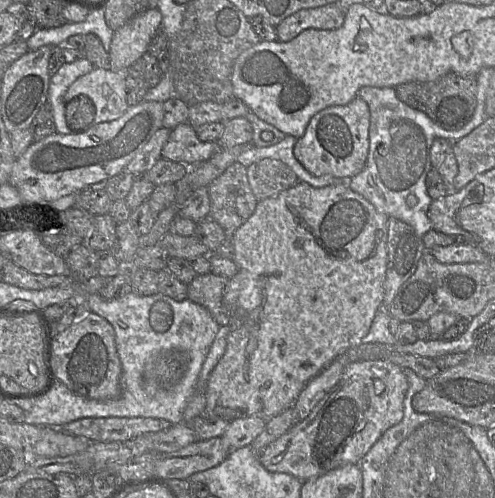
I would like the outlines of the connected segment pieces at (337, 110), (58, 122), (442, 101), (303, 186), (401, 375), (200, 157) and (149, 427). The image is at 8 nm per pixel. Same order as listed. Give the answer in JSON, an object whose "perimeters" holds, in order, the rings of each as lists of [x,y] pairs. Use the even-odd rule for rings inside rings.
{"perimeters":[[[[358,95],[343,106],[327,107],[309,121],[305,133],[295,143],[293,154],[312,175],[332,175],[350,178],[361,172],[369,150],[370,112],[367,103]]],[[[85,57],[72,63],[65,62],[58,71],[50,77],[48,98],[52,106],[56,132],[59,134],[71,134],[65,121],[64,95],[70,85],[79,77],[91,72],[94,65]]],[[[448,73],[433,81],[402,83],[394,89],[400,101],[425,113],[442,129],[455,131],[465,126],[474,113],[477,100],[477,75]]],[[[298,181],[296,185],[291,188],[288,188],[278,195],[258,201],[252,215],[233,233],[231,237],[234,244],[234,257],[233,260],[238,267],[237,273],[229,279],[228,284],[226,285],[224,294],[223,294],[223,303],[226,306],[229,313],[229,333],[227,337],[227,346],[224,355],[219,360],[218,364],[215,366],[211,372],[207,390],[206,390],[206,409],[205,416],[210,419],[224,419],[229,422],[232,422],[235,419],[247,418],[251,416],[257,416],[264,418],[266,420],[280,414],[289,407],[293,406],[297,400],[300,392],[307,385],[307,383],[317,376],[327,365],[329,365],[334,358],[342,354],[349,348],[356,347],[362,343],[362,338],[365,337],[371,327],[373,319],[377,310],[382,305],[384,298],[384,282],[386,278],[387,262],[388,262],[388,253],[387,253],[387,229],[388,229],[388,216],[378,211],[366,198],[351,190],[349,185],[346,184],[337,184],[329,185],[321,188],[315,188],[310,184]]],[[[386,360],[352,362],[344,368],[340,380],[305,419],[259,452],[259,460],[269,472],[291,474],[302,482],[347,464],[358,464],[380,436],[402,420],[407,390],[407,377],[400,366]]],[[[185,122],[171,130],[161,156],[184,165],[196,165],[209,160],[218,150],[218,142],[200,141],[195,127]]],[[[133,417],[133,418],[82,418],[73,422],[61,425],[50,426],[57,427],[58,431],[66,432],[74,436],[84,436],[93,442],[126,442],[132,440],[140,435],[147,433],[154,433],[160,430],[167,429],[173,424],[167,420],[146,418],[146,417]]]]}

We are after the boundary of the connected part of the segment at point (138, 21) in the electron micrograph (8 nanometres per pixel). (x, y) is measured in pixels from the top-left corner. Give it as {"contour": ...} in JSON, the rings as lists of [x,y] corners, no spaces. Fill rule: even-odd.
{"contour":[[[149,9],[136,14],[114,31],[108,51],[112,69],[125,71],[140,58],[160,30],[161,21],[159,9]]]}

